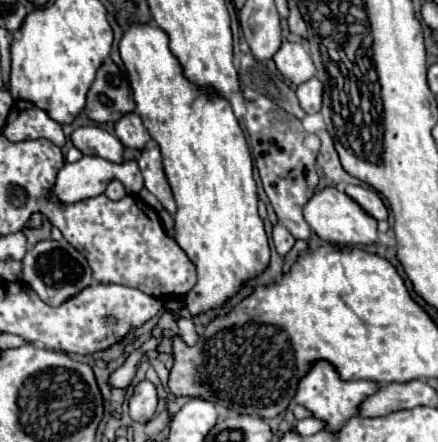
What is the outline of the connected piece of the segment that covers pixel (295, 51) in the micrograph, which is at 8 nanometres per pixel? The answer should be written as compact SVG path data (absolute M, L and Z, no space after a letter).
M284 41L282 47L276 51L274 63L276 63L276 69L294 85L308 81L310 77L314 77L314 71L316 71L308 49L300 43L290 43L290 41Z

